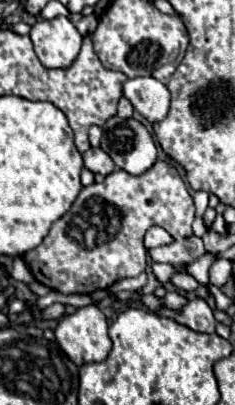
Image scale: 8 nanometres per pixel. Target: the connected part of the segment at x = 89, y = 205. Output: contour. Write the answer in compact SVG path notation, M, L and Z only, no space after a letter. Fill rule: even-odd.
M157 161L147 173L139 177L131 177L129 173L117 169L111 175L107 175L103 183L93 183L89 187L83 187L69 213L65 213L59 221L51 225L51 231L43 239L43 243L33 251L27 251L23 255L23 261L31 269L33 277L53 291L59 291L63 295L95 293L99 289L111 287L119 279L137 277L147 269L147 249L143 245L143 237L145 231L157 219L159 219L159 227L167 229L177 241L193 233L191 223L195 219L195 205L179 171L165 161Z

